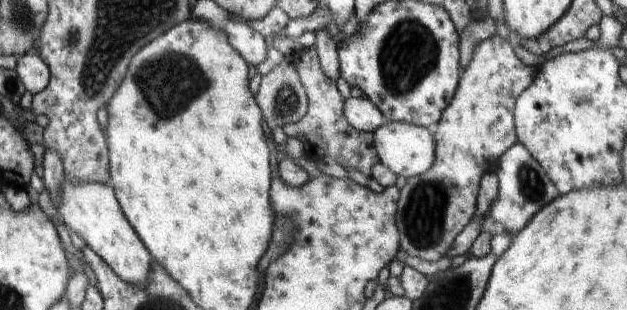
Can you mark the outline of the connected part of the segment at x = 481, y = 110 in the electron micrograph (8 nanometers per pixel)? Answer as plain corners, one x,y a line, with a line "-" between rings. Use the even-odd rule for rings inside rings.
496,34
477,44
471,62
461,68
458,88
437,124
437,132
433,134
436,145
433,166
425,173
409,177
407,184
400,190
394,222
400,247
407,255
436,262
451,251
461,230
476,216
482,177
494,173
498,168
499,158
518,142
514,128
516,99
531,86
539,67
524,66
515,55
515,46
514,41

